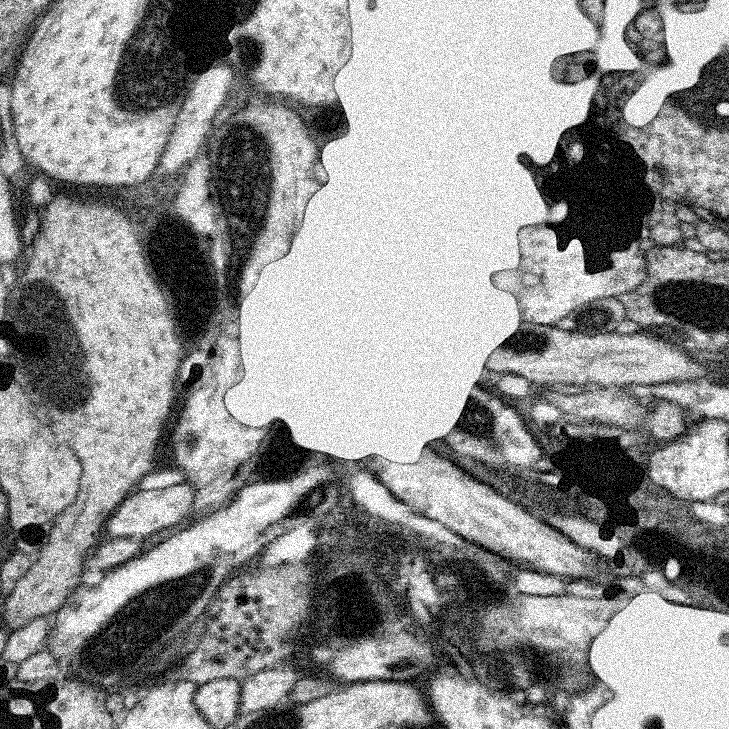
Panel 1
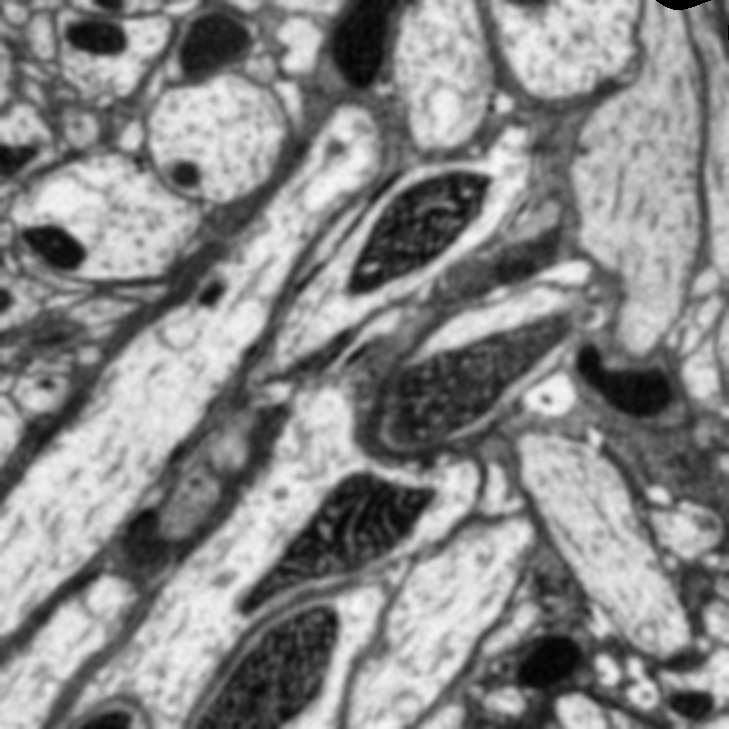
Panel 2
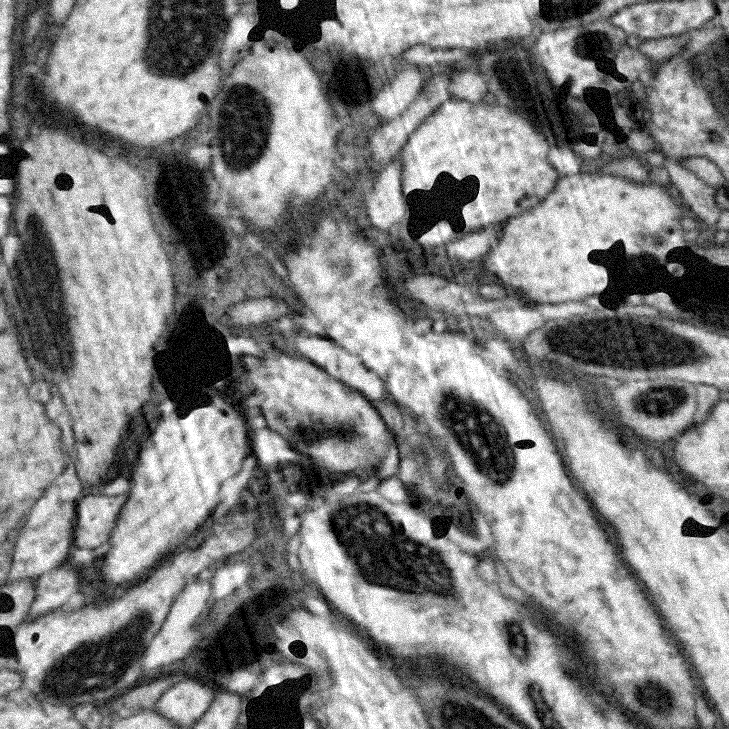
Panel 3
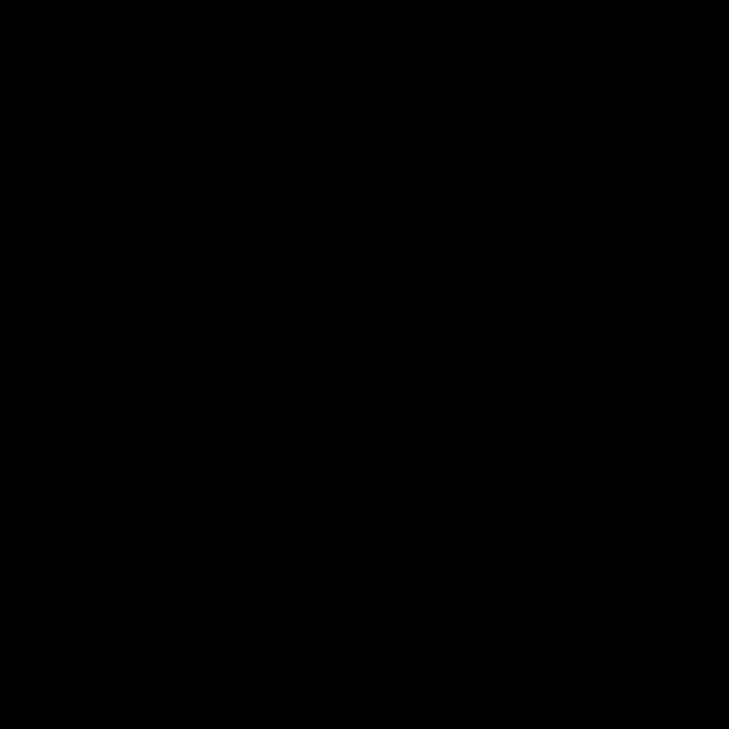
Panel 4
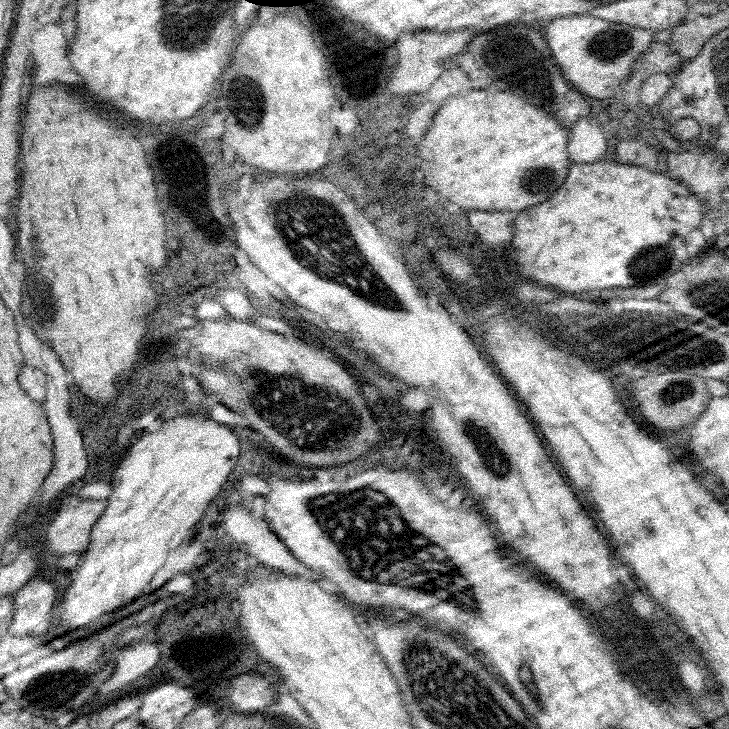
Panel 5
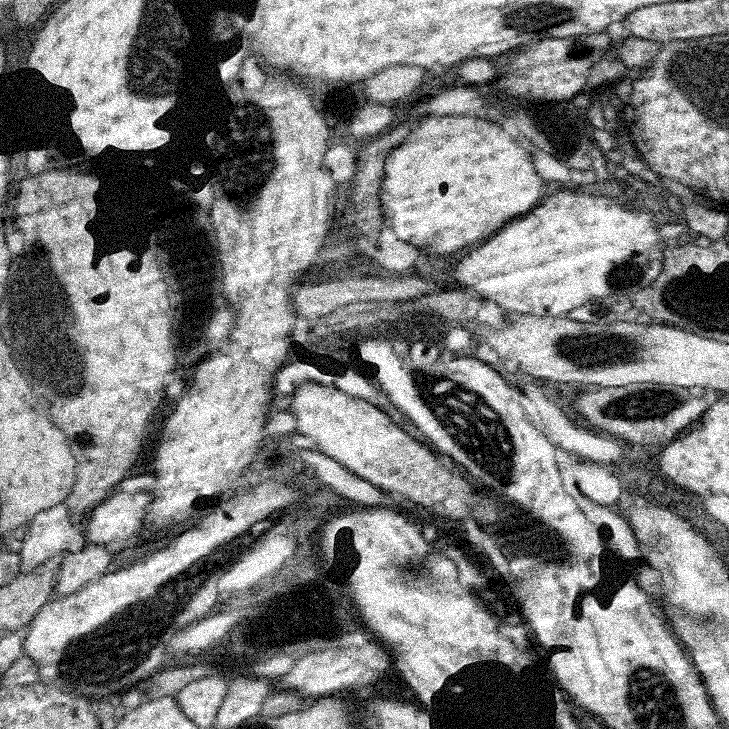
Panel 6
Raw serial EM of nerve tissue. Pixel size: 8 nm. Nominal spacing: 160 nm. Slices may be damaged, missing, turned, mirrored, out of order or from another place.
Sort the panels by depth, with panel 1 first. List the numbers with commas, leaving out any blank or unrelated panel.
1, 6, 3, 5, 2

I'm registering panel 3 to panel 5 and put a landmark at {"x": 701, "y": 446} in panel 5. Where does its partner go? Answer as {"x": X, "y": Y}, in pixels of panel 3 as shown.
{"x": 701, "y": 446}

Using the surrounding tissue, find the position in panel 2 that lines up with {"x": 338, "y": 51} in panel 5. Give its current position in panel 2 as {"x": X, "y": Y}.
{"x": 390, "y": 51}

